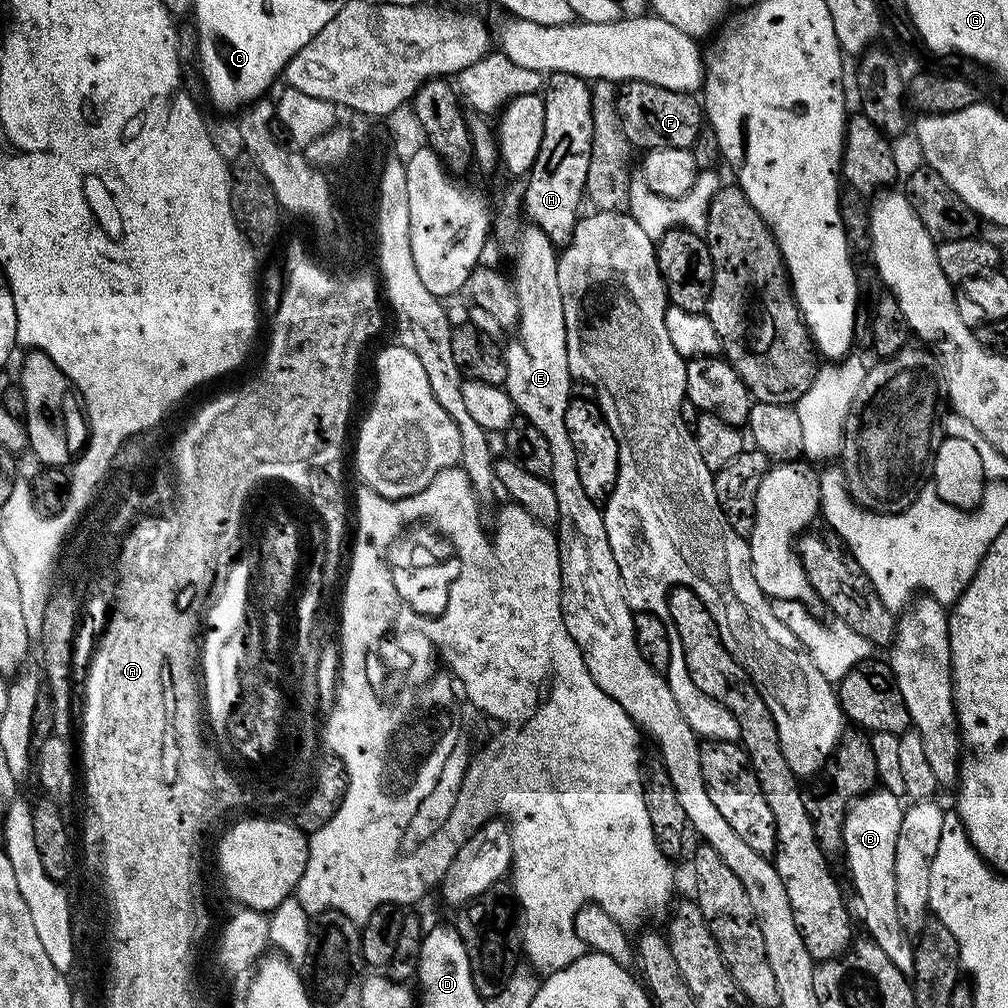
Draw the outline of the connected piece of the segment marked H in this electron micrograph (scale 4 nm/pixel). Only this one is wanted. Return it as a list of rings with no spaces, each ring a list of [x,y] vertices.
[[[553,72],[547,77],[542,88],[542,99],[546,110],[546,126],[542,134],[542,146],[538,150],[538,158],[534,158],[531,172],[527,173],[528,185],[522,195],[522,212],[531,223],[546,234],[552,245],[567,246],[572,240],[572,232],[576,222],[582,215],[580,199],[585,199],[587,186],[587,170],[590,167],[591,138],[594,133],[591,117],[591,87],[589,81],[581,76],[571,76],[565,72]]]

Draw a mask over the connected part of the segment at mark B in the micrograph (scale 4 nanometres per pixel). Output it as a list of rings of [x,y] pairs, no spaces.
[[[883,786],[859,796],[844,813],[842,856],[848,859],[848,872],[856,887],[867,935],[882,946],[886,958],[890,958],[900,972],[908,974],[915,969],[916,953],[913,941],[900,921],[898,890],[894,882],[894,850],[898,850],[898,830],[902,830],[904,809],[901,797],[890,794]]]

